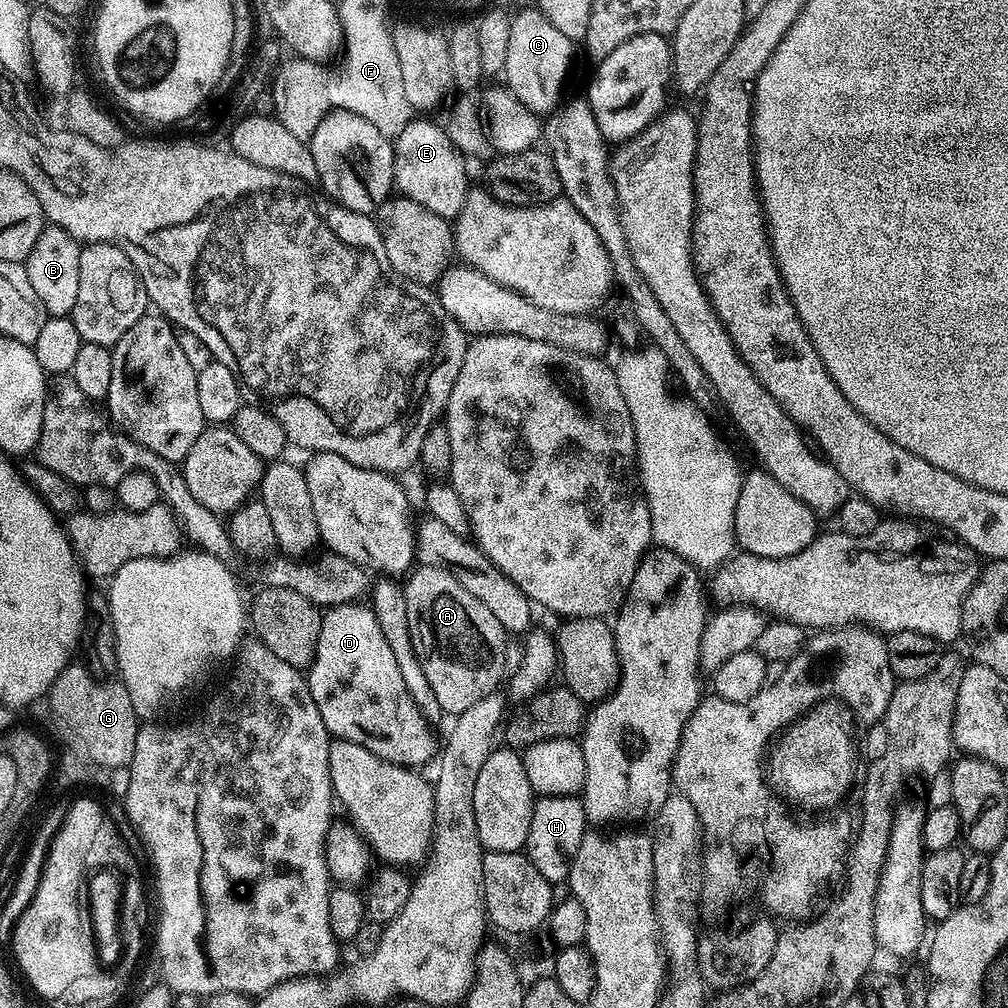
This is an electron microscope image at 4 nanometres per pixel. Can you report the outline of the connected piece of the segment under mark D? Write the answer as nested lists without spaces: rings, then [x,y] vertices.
[[[353,602],[351,604],[337,604],[329,607],[320,618],[320,633],[318,634],[318,642],[316,643],[316,657],[312,659],[312,663],[306,672],[308,681],[308,689],[314,698],[314,706],[318,706],[318,714],[322,714],[322,722],[326,726],[329,737],[338,740],[349,740],[358,746],[362,746],[366,750],[370,750],[370,754],[374,754],[378,758],[382,758],[391,764],[403,764],[404,767],[415,769],[416,764],[424,764],[428,759],[435,757],[438,752],[438,742],[432,737],[430,729],[430,721],[418,710],[418,706],[414,702],[414,698],[410,698],[410,690],[406,690],[406,681],[402,679],[402,674],[398,671],[398,661],[394,658],[394,653],[390,648],[390,642],[386,640],[386,634],[382,632],[382,626],[378,624],[378,618],[373,614],[371,607],[365,606],[363,603]]]

